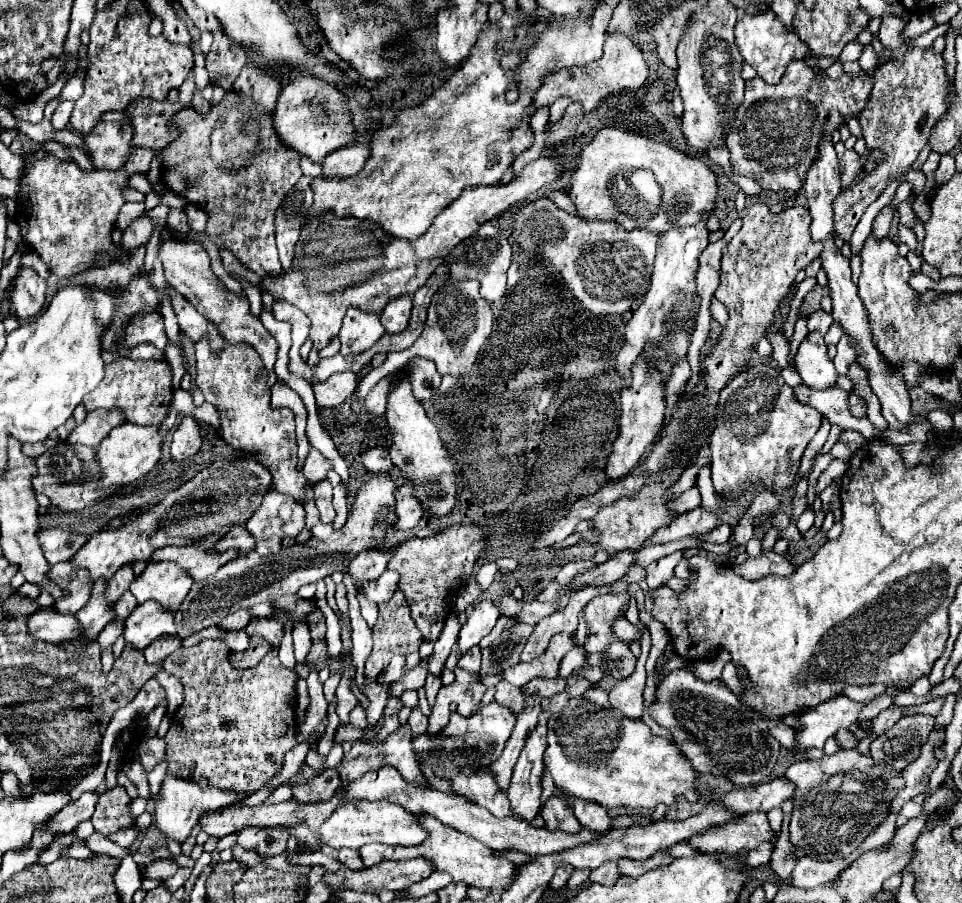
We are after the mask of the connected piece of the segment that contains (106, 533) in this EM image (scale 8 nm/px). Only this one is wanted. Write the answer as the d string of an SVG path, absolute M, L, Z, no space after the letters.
M226 456L214 460L192 480L168 492L148 514L138 516L118 530L104 528L92 534L72 558L74 568L86 568L92 580L104 578L108 582L118 568L136 560L148 562L148 556L166 544L186 544L190 536L224 536L234 524L244 522L256 510L258 498L264 496L270 482L270 472L252 458Z

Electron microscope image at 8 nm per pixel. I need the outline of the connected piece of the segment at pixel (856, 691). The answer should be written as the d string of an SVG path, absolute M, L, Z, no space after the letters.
M876 683L863 686L848 685L844 689L843 694L847 695L852 700L868 704L870 700L881 696L882 692L884 692L884 685Z

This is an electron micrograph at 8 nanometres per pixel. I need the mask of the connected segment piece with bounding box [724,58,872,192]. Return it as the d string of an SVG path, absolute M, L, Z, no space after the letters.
M792 60L778 84L766 84L760 76L746 82L744 102L736 110L736 120L732 124L726 124L726 146L730 150L730 162L736 174L748 176L756 180L764 190L780 192L796 192L802 188L804 172L808 170L808 164L812 162L812 156L816 156L816 140L820 138L820 128L824 128L828 134L832 134L834 128L840 128L844 124L846 116L856 116L856 112L864 106L864 100L868 98L868 92L872 90L872 78L868 72L862 72L860 76L844 74L838 80L824 80L824 88L816 88L816 82L812 80L812 72L806 66L806 62Z

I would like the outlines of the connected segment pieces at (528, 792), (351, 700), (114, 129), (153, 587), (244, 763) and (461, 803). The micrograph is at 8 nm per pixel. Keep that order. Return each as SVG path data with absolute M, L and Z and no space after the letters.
M540 714L538 726L530 732L526 746L520 752L520 758L514 766L512 782L508 788L508 800L512 814L518 818L522 816L536 816L540 810L540 776L542 776L542 756L546 748L546 722L548 716Z
M348 660L344 676L342 676L342 680L338 684L338 690L336 690L336 696L338 696L338 708L336 708L336 712L338 712L338 718L340 718L342 726L348 726L350 710L358 704L356 698L352 696L352 692L350 692L350 678L354 678L354 666Z
M98 122L92 132L84 134L84 146L88 160L96 170L120 168L124 156L128 156L132 130L116 122Z
M160 562L148 564L146 570L130 584L130 592L138 604L154 600L164 610L176 612L192 584L194 580L180 566Z
M252 618L248 628L254 626L252 632L260 630L262 636L270 642L272 650L262 658L262 662L254 668L238 670L230 664L230 648L224 640L200 640L190 648L178 648L164 660L164 670L176 676L184 684L184 702L178 712L172 716L170 728L164 736L166 740L166 764L168 772L180 778L192 778L198 784L218 786L222 790L232 790L238 794L256 794L262 786L266 786L272 778L276 778L282 770L282 760L292 746L296 746L296 680L298 674L292 668L286 668L278 660L278 648L282 640L280 624L270 622L268 618Z
M380 768L380 772L368 772L368 776L362 776L360 780L354 780L348 786L348 800L388 800L394 804L400 804L404 810L418 814L418 812L428 812L432 816L436 816L438 820L442 820L444 824L480 840L482 844L486 844L488 848L494 850L518 850L524 852L528 856L540 856L540 854L556 854L568 848L574 848L578 844L596 840L602 832L594 832L588 828L580 828L576 834L568 834L568 832L560 832L560 830L548 830L548 828L532 828L528 822L524 820L516 820L516 818L496 818L492 812L488 812L486 808L476 808L474 802L466 800L466 798L458 798L458 796L450 796L438 790L420 790L418 786L414 786L412 782L406 782L400 772L396 772L394 768Z

